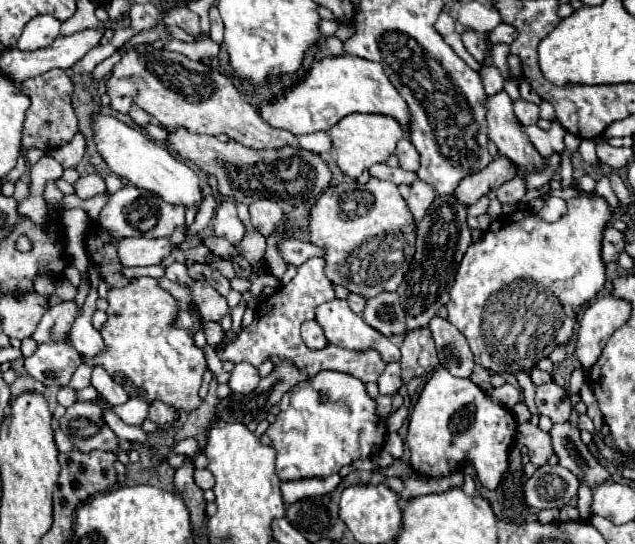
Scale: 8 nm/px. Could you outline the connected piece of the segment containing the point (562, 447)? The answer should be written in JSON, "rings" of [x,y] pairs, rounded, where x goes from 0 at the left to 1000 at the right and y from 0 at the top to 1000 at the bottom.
{"rings":[[[899,774],[896,778],[877,778],[877,781],[871,781],[871,789],[865,792],[865,800],[871,807],[871,829],[874,829],[877,844],[880,844],[880,855],[890,858],[890,862],[896,862],[912,881],[912,892],[924,892],[924,895],[937,899],[940,892],[946,892],[946,888],[953,888],[959,881],[959,866],[940,847],[940,840],[915,811],[909,781],[902,781]]]}

